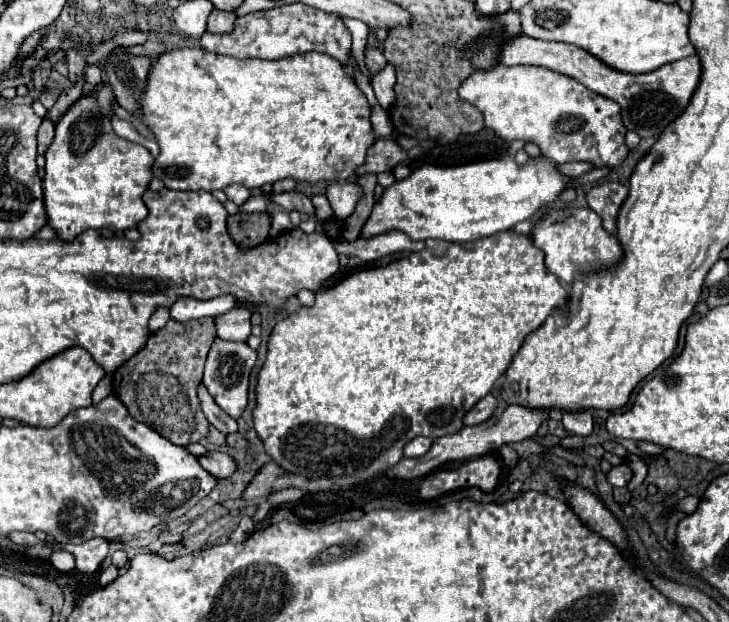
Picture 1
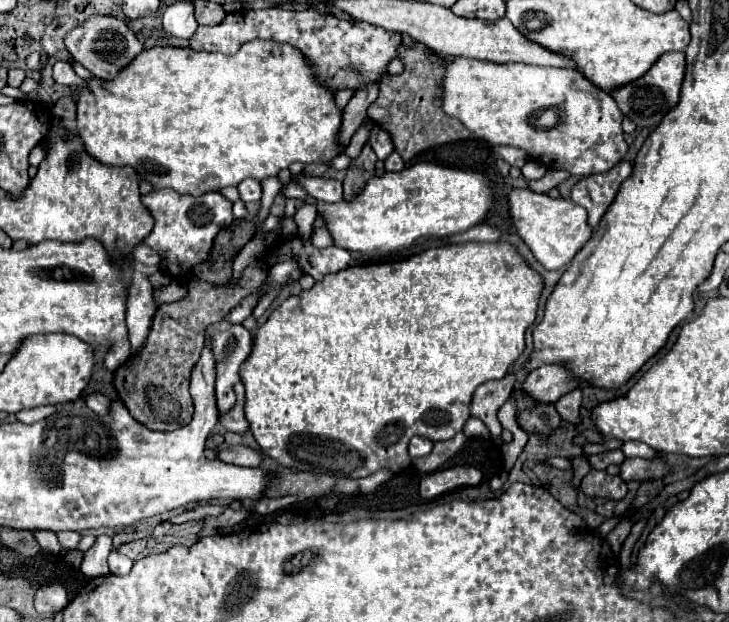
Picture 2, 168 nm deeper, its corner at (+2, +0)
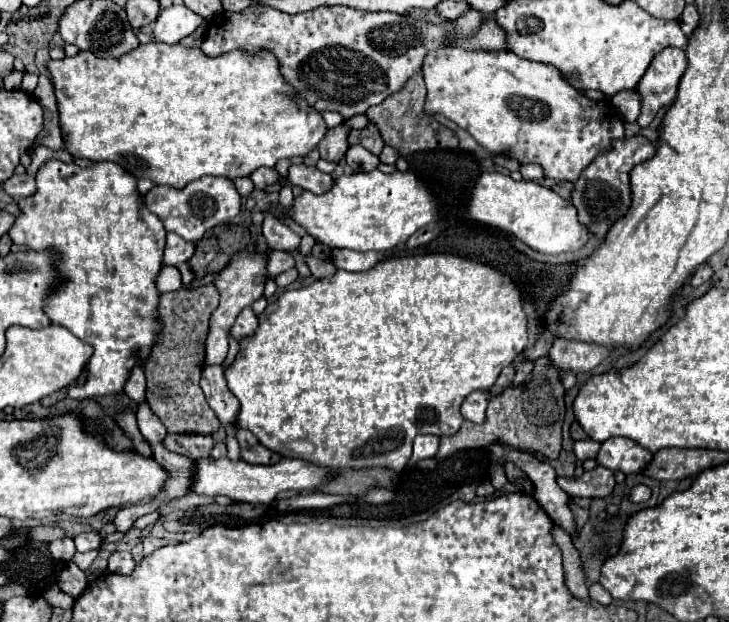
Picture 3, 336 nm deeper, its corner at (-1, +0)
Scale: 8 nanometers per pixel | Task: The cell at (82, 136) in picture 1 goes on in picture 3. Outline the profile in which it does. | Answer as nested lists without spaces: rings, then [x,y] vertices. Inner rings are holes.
[[[46,161],[36,177],[38,189],[28,199],[18,199],[18,215],[10,227],[10,239],[16,245],[24,245],[30,251],[54,249],[62,255],[60,271],[66,275],[66,283],[60,285],[46,301],[44,311],[52,323],[64,325],[84,343],[94,347],[88,361],[86,385],[68,391],[71,399],[82,400],[94,395],[110,395],[124,389],[132,367],[136,365],[134,353],[140,349],[142,359],[148,357],[156,339],[158,327],[158,291],[154,279],[162,269],[162,251],[166,243],[164,225],[152,215],[136,187],[136,177],[128,175],[116,163],[92,163],[90,167],[78,167],[74,163]]]

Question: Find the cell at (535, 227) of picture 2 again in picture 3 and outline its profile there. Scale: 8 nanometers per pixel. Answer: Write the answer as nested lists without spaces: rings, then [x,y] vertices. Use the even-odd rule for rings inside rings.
[[[482,173],[476,187],[472,189],[468,213],[472,219],[498,227],[512,233],[516,239],[534,247],[544,255],[560,255],[568,251],[578,251],[588,241],[588,227],[582,227],[576,217],[576,209],[570,201],[564,201],[552,189],[546,189],[534,181],[514,181],[500,173]]]

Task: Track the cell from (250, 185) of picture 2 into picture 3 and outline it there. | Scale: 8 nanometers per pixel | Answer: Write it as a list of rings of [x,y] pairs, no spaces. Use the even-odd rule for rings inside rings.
[[[260,167],[260,169],[256,169],[256,171],[250,175],[250,179],[252,179],[252,183],[254,183],[256,189],[266,189],[268,185],[274,185],[280,177],[278,177],[276,169]]]

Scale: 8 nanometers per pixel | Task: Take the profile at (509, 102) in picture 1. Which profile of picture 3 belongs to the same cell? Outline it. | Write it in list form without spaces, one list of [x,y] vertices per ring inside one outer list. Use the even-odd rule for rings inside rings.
[[[442,47],[424,57],[422,75],[428,89],[426,111],[430,115],[440,113],[448,117],[490,153],[514,157],[518,163],[538,163],[544,175],[556,181],[574,183],[596,155],[608,151],[612,141],[624,139],[624,121],[612,103],[588,99],[582,91],[576,91],[576,87],[564,81],[564,75],[560,75],[556,67],[528,61],[512,51],[484,53]]]

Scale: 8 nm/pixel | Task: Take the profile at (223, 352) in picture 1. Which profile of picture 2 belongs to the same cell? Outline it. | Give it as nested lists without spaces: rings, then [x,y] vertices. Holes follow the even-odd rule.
[[[223,319],[211,325],[205,335],[211,339],[217,359],[215,397],[217,411],[223,415],[235,405],[233,383],[239,381],[239,363],[243,363],[251,353],[251,333],[243,325]]]

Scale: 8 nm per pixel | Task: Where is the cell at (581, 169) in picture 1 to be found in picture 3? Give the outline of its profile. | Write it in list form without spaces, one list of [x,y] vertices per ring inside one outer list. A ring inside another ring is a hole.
[[[528,163],[528,165],[520,165],[520,173],[524,179],[530,179],[530,181],[538,181],[544,177],[542,173],[542,167],[540,165],[534,165],[534,163]]]

